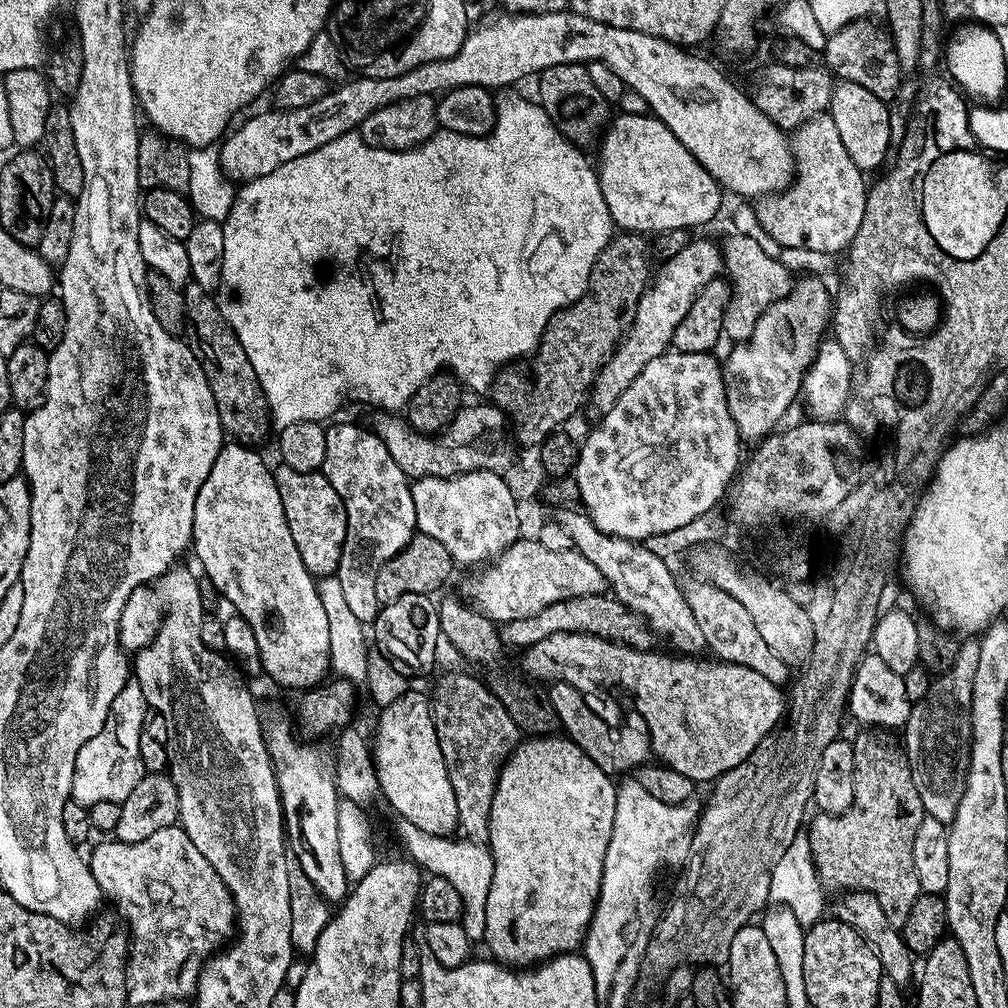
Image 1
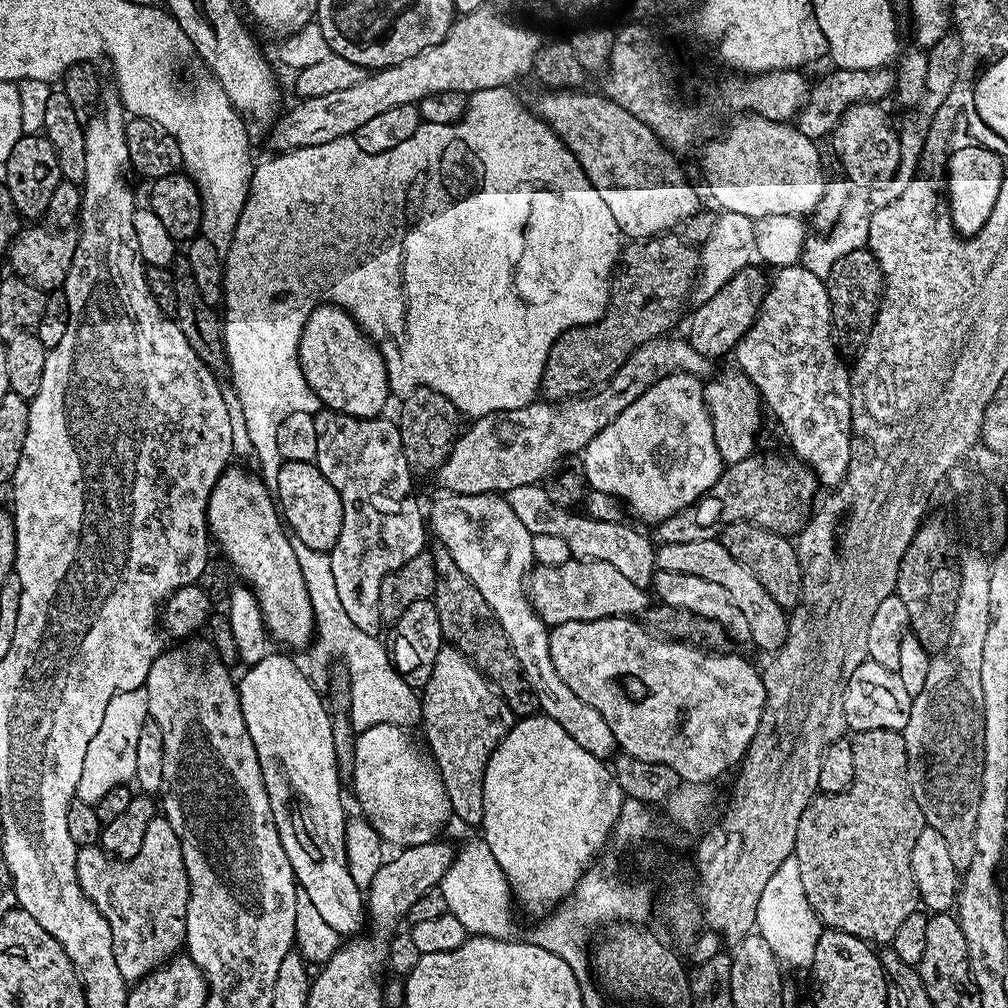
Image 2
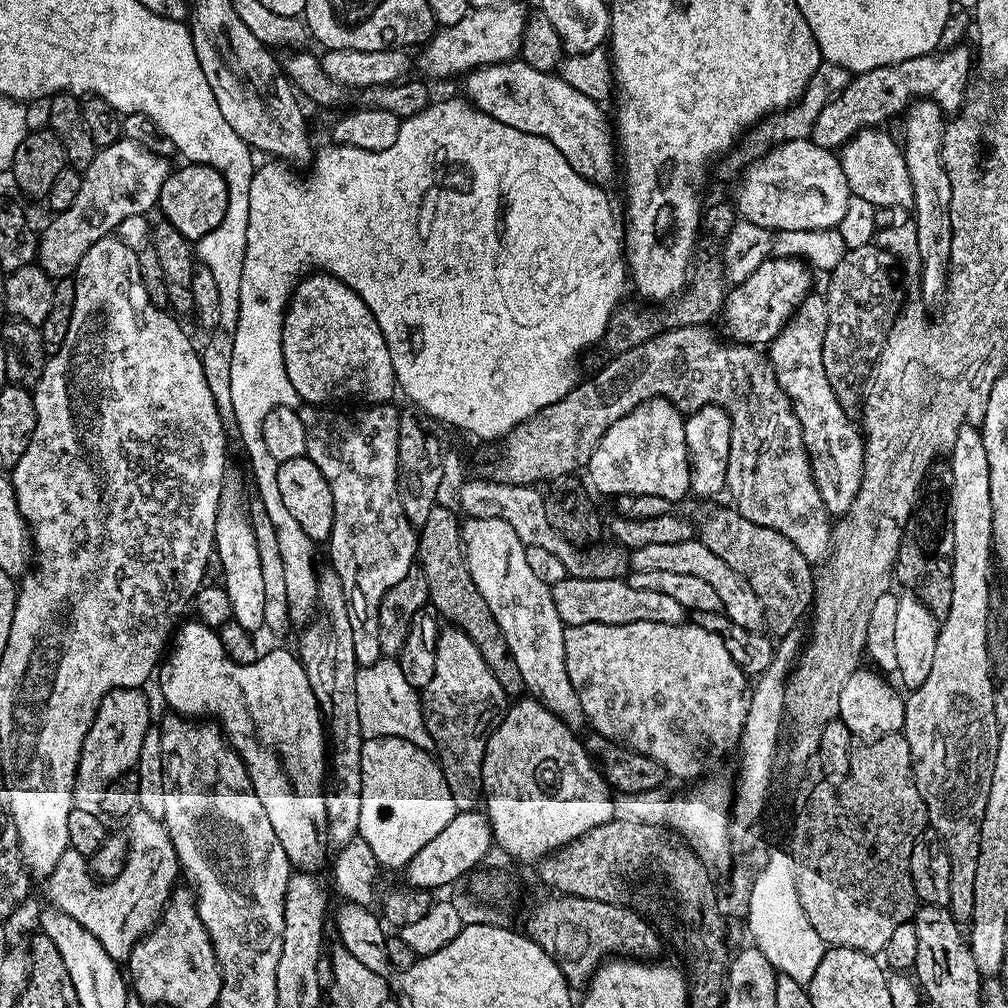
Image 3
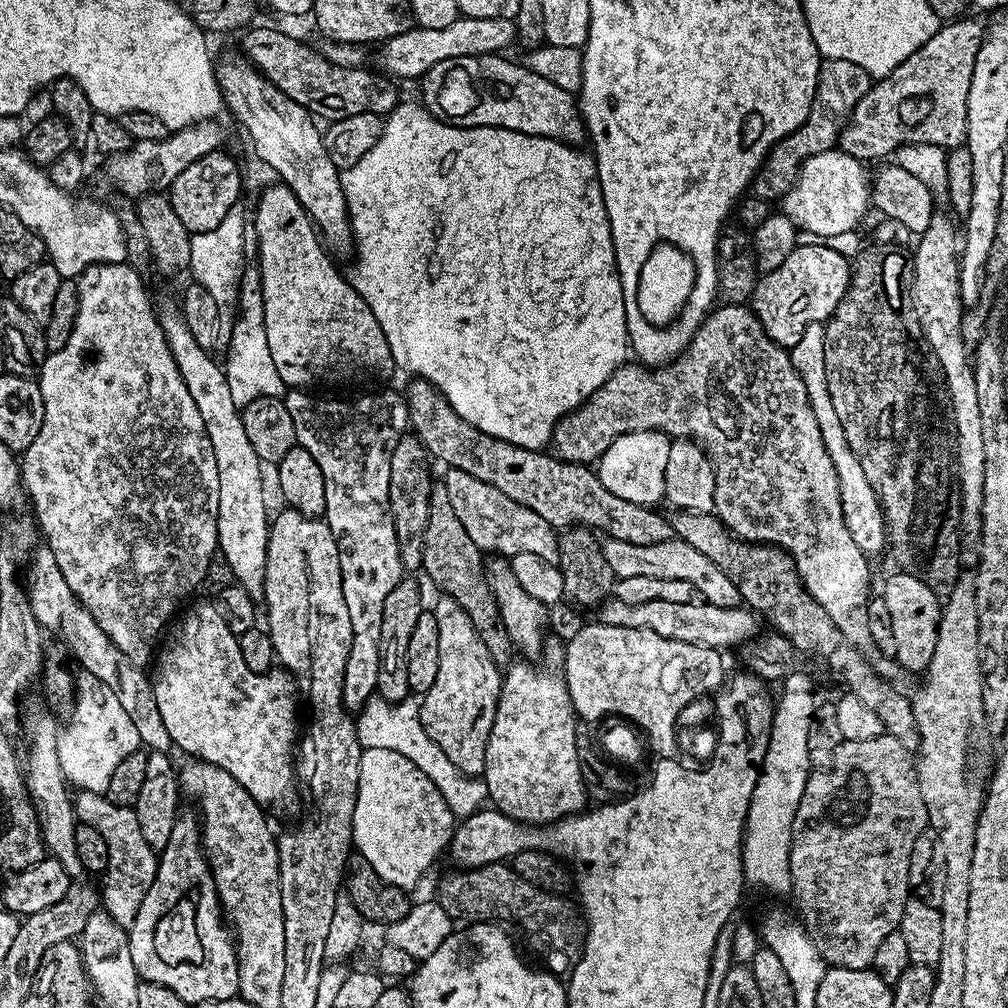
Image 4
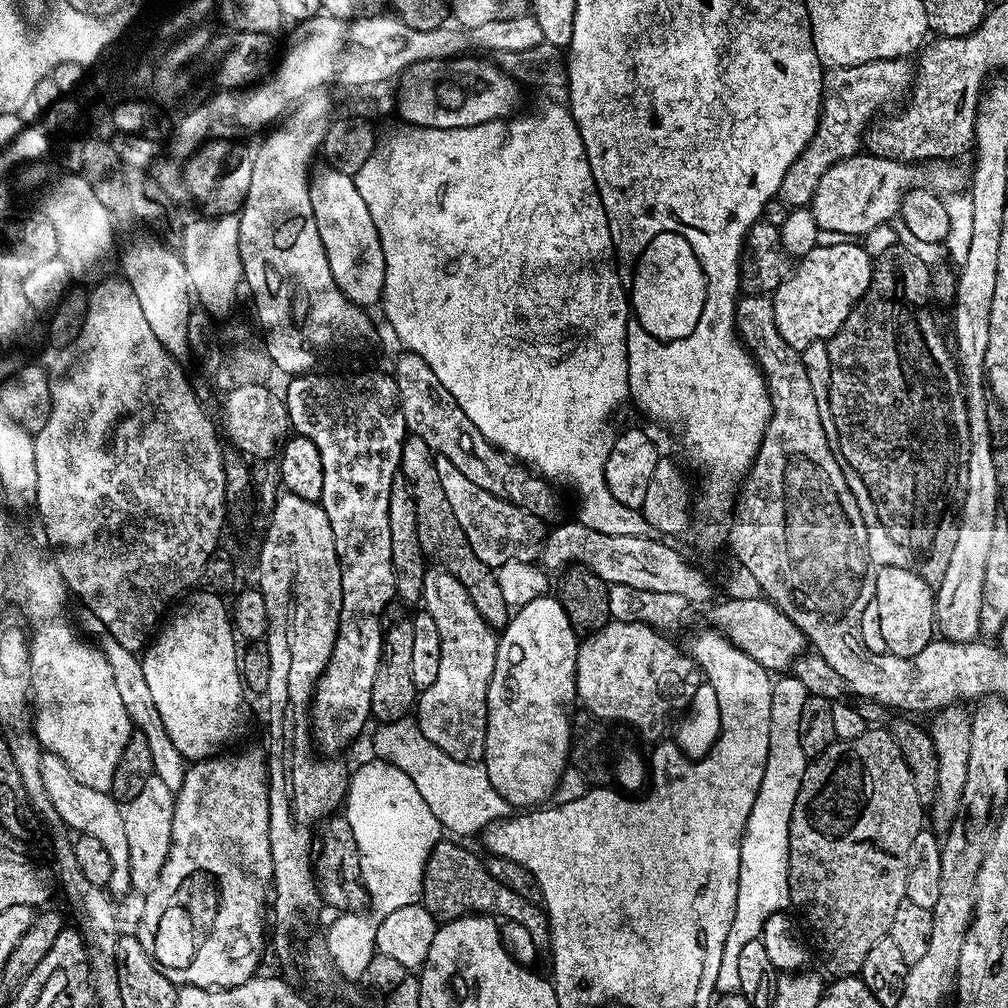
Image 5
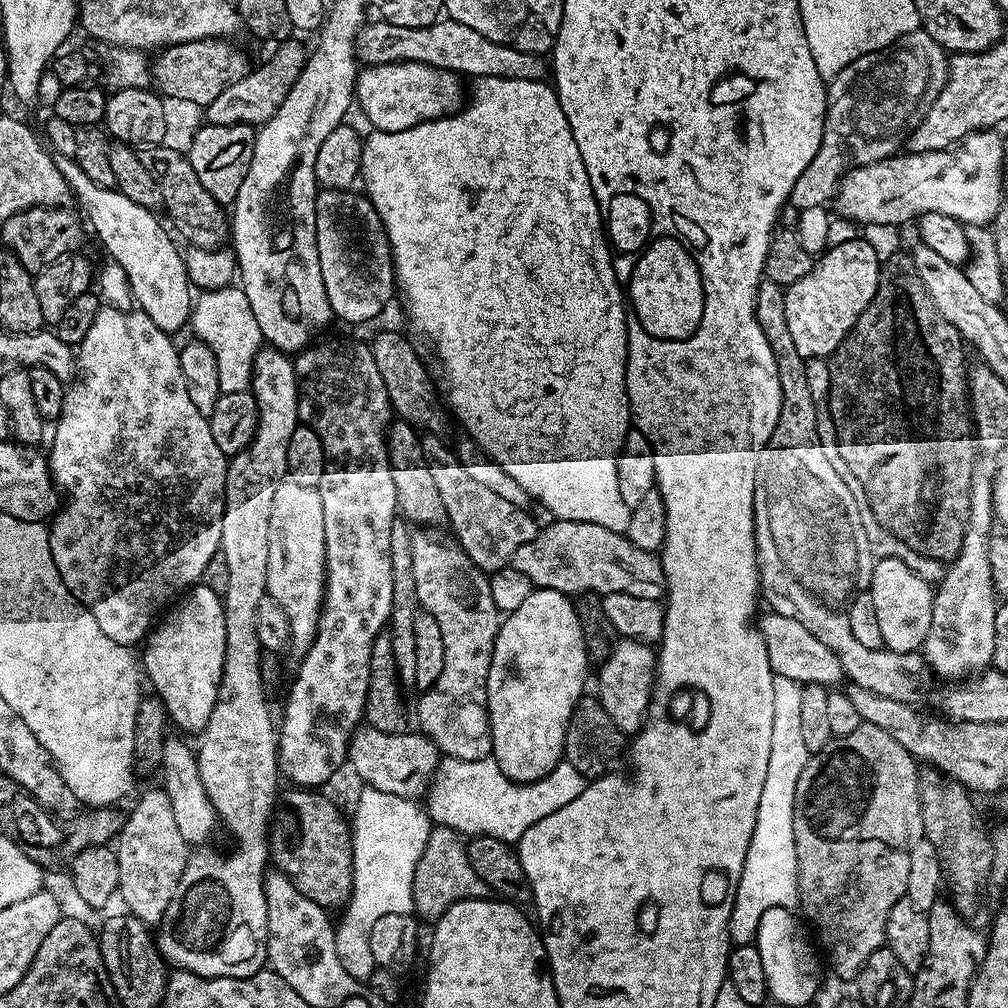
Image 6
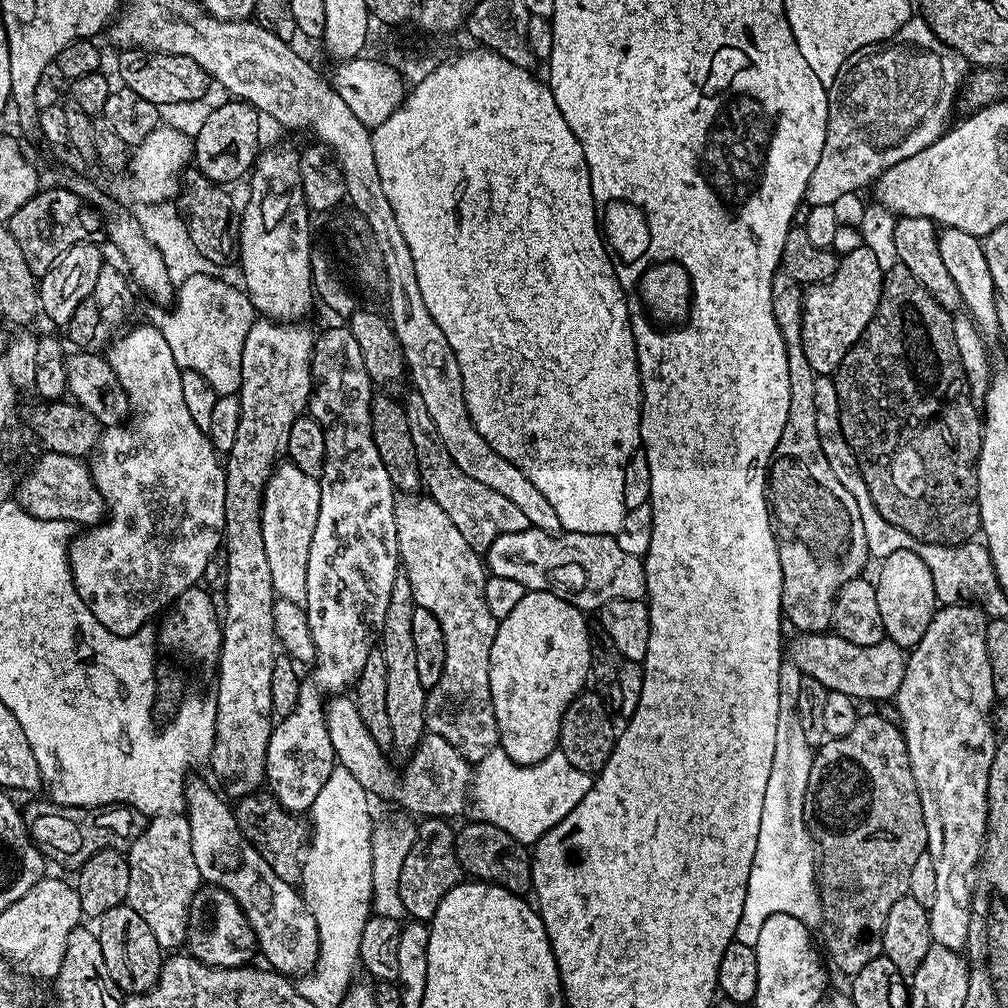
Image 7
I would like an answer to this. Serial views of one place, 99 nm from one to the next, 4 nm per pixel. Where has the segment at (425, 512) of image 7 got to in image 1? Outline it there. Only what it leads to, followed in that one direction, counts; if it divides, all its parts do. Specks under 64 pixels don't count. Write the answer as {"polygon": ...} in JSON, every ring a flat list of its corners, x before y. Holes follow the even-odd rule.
{"polygon":[[472,676,442,681,436,693,431,693,430,703,438,746,442,746,446,774,450,774,450,786,454,786,454,798,458,802,459,831,472,842,484,844,490,830,496,783,504,763,521,743,521,730,514,718,506,714,506,706,502,706,491,687]]}

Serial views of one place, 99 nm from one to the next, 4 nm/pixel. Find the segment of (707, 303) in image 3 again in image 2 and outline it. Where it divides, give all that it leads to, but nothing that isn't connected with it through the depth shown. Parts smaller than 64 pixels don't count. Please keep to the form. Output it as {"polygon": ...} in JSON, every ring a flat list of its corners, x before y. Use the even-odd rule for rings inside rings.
{"polygon":[[661,234,647,240,632,242,621,251,616,271,612,277,612,291,608,309,601,320,594,324,580,324,566,330,552,344,546,358,542,392,549,401,559,402,573,396,583,396,595,392,601,384,606,383,622,365,628,361,646,342,663,337,680,320,684,312,684,303,690,300,694,277,701,267,702,260,697,249,691,248,686,241,676,234]]}

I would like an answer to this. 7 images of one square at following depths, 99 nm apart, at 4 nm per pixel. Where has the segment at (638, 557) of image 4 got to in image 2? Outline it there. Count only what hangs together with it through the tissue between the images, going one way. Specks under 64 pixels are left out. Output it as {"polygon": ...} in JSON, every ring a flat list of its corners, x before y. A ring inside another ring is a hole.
{"polygon":[[719,539,659,545,656,548,656,566,661,572,694,574,698,578,706,578,706,582,718,582,718,586,725,588,734,606,738,606,738,610,742,610,742,614,746,617,746,626,750,626,751,643,756,643,762,651,768,652,767,654,775,654,783,646,788,636,785,609,774,602,766,587,758,582,758,578,750,569,730,556]]}

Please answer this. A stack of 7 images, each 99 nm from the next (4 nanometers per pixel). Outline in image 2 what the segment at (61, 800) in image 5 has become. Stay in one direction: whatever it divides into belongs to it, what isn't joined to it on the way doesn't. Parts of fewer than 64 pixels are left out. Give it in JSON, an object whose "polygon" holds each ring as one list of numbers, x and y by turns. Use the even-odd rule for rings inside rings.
{"polygon":[[162,814,146,826,146,838,134,858,117,860,98,846,79,848,75,868,83,893,110,926,114,962,125,983,143,980,179,953,185,945,189,878,182,846]]}

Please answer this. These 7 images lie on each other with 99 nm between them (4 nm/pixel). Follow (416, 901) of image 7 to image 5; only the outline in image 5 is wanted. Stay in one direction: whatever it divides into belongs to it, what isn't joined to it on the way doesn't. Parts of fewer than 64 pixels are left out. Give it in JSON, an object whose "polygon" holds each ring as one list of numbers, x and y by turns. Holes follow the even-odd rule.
{"polygon":[[452,838,439,840,432,847,432,853,426,862,422,903,430,910,430,914,440,922,457,920,459,916,473,914,499,918,501,921,513,920,528,931,528,936,534,943,547,945,548,913,543,907,539,903,514,894,510,886,502,886,498,878,490,876,483,859,479,860,470,849,463,848,455,842,457,841]]}

